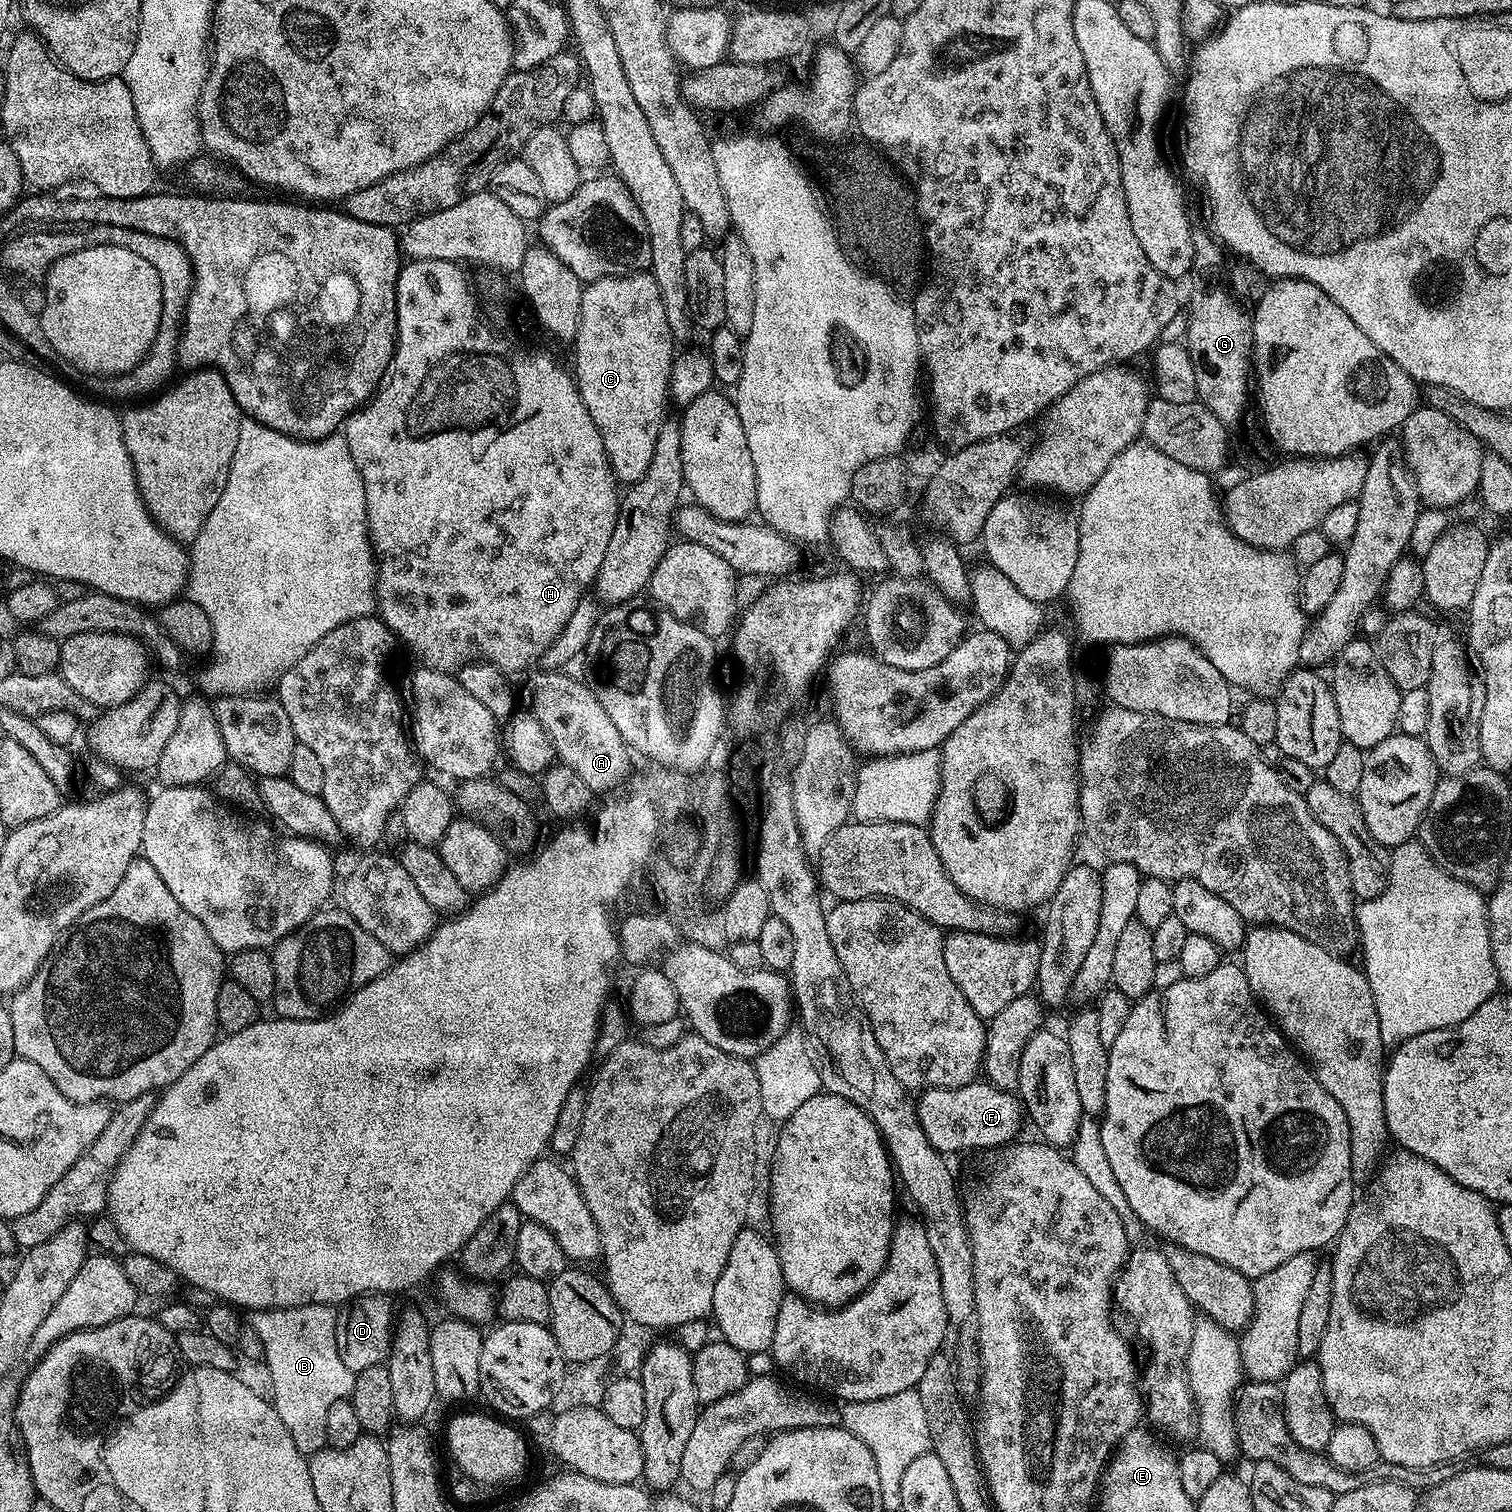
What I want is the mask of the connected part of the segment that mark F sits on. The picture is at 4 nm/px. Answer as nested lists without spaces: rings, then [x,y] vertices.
[[[973,1082],[957,1088],[930,1088],[921,1091],[919,1096],[915,1101],[918,1122],[922,1126],[926,1138],[930,1138],[930,1146],[934,1146],[945,1154],[966,1152],[970,1148],[984,1148],[980,1150],[1003,1148],[1019,1137],[1016,1135],[1020,1132],[1020,1123],[1025,1123],[1026,1120],[1026,1113],[1019,1095],[1002,1088],[996,1088],[987,1082]]]

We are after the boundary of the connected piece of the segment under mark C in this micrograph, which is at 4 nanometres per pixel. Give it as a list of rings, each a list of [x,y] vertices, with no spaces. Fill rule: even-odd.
[[[647,271],[593,280],[585,283],[583,290],[582,314],[574,341],[576,388],[590,418],[594,418],[594,426],[598,426],[602,434],[612,473],[621,485],[627,486],[646,474],[646,466],[650,466],[650,458],[654,458],[654,442],[658,442],[660,427],[666,419],[664,403],[667,405],[670,400],[668,383],[674,355],[670,322],[666,322],[666,306],[662,306],[658,282],[654,282]]]

